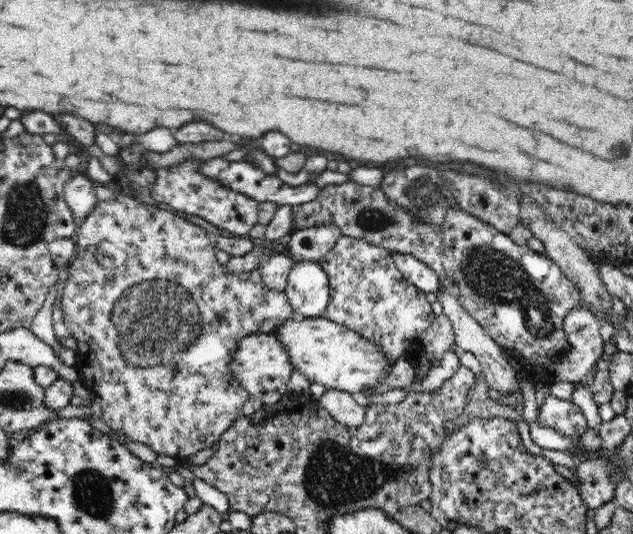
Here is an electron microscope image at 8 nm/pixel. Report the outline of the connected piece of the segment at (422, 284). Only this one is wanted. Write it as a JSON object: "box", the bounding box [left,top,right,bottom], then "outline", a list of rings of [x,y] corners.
{"box":[391,252,442,293],"outline":[[[391,252],[393,262],[404,279],[419,291],[431,293],[441,289],[442,282],[439,277],[425,263],[422,263],[414,255],[409,253]]]}

